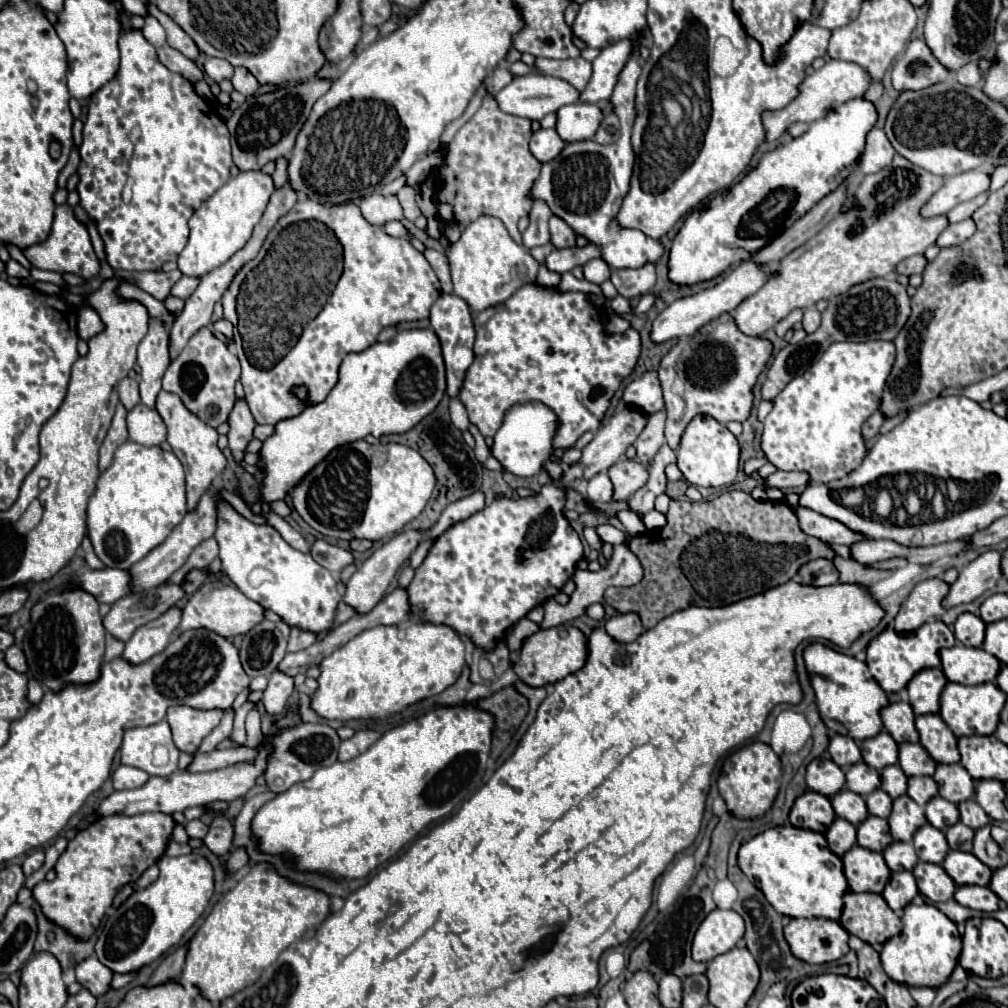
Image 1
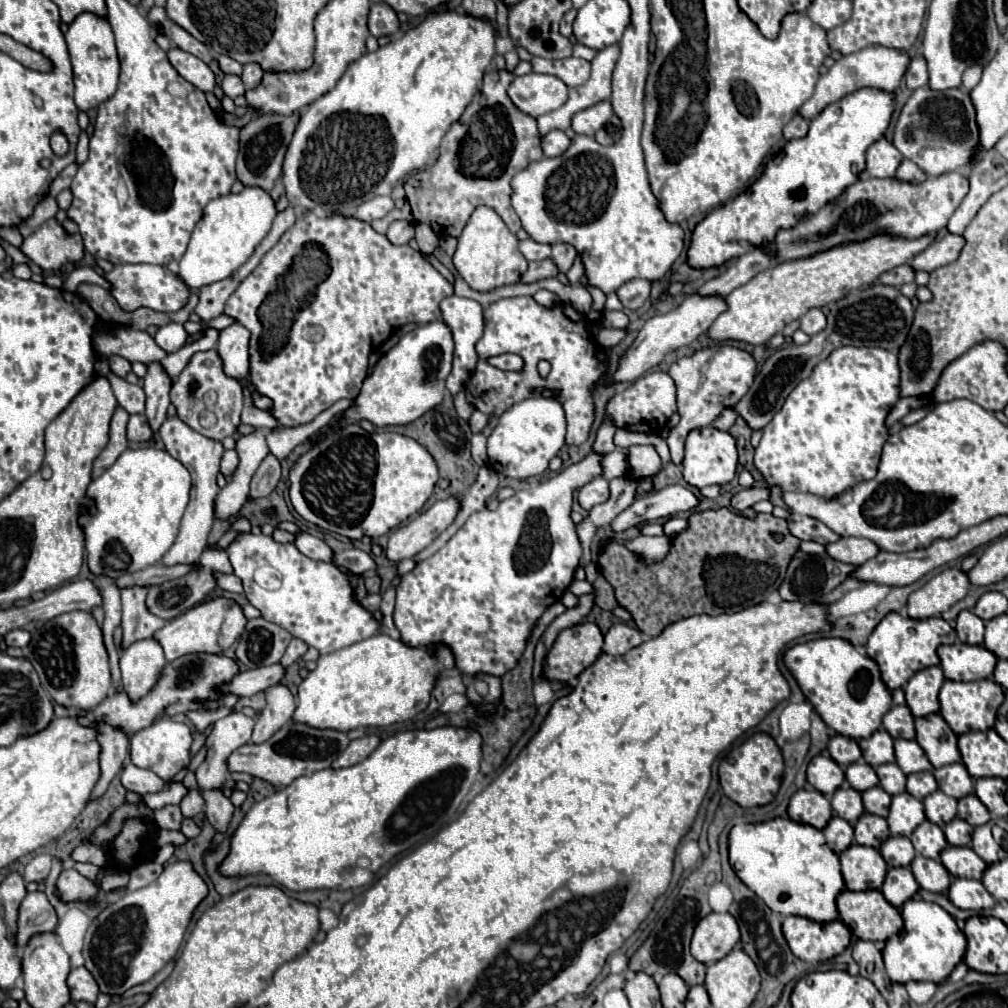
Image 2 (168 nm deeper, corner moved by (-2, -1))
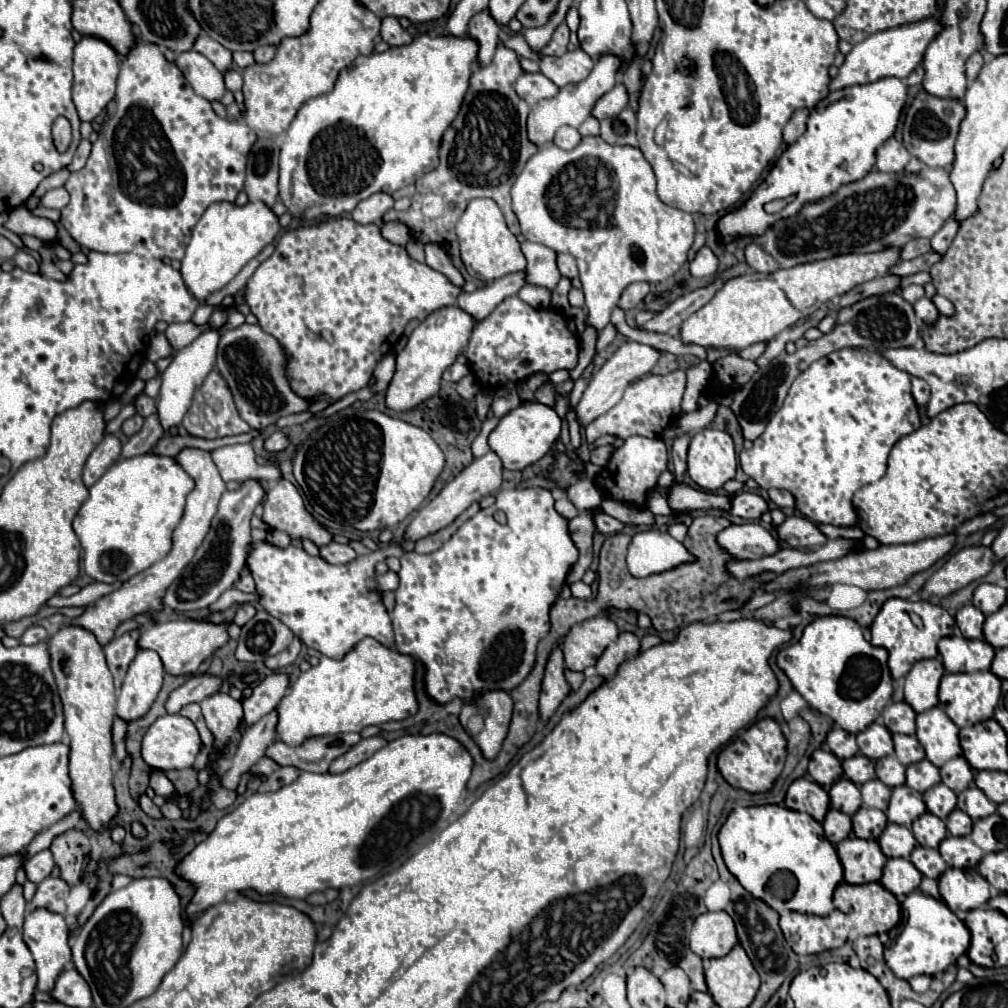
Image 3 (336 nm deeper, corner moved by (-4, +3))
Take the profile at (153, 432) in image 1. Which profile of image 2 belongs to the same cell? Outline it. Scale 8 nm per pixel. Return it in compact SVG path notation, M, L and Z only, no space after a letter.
M131 415L129 423L127 423L127 439L129 441L137 441L137 443L149 443L153 439L153 431L151 425L147 423L147 417L141 415Z

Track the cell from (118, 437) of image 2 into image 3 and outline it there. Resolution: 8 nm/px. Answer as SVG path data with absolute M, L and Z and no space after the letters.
M105 435L85 463L83 469L85 487L91 487L109 469L109 465L113 465L119 459L119 455L121 455L121 441L117 439L117 435Z

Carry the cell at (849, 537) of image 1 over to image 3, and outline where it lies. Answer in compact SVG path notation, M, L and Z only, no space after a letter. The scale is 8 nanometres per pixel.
M787 517L777 529L777 537L791 547L813 547L813 545L825 545L827 537L805 517Z

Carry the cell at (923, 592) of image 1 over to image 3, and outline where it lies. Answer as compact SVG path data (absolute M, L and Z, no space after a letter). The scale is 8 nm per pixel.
M963 547L955 555L947 559L947 563L931 575L931 579L923 587L923 599L933 595L945 597L957 589L963 589L975 579L985 577L993 567L993 551L991 547Z

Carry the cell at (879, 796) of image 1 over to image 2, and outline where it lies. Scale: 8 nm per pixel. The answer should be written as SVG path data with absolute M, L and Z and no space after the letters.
M871 787L871 789L863 791L863 805L865 805L867 813L887 817L889 805L891 805L891 795L887 795L881 787Z

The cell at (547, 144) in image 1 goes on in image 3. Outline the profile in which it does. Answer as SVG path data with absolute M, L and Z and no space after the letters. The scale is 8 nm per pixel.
M561 127L553 139L553 143L561 149L573 149L581 141L581 135L575 127Z

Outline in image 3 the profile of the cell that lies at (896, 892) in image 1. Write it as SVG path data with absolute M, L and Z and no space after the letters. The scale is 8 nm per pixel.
M889 859L883 869L881 883L885 889L893 891L893 895L903 899L919 887L921 877L923 875L915 869L915 865L909 859Z

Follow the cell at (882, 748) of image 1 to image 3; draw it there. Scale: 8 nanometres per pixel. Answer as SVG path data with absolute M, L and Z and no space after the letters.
M871 723L865 731L857 733L857 745L859 745L859 751L873 761L885 755L893 755L891 733L885 731L885 727L877 723Z

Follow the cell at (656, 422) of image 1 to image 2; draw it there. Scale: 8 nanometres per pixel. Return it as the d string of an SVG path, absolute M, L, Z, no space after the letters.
M637 445L629 447L629 465L631 465L631 477L643 479L653 477L661 471L661 459L651 445Z

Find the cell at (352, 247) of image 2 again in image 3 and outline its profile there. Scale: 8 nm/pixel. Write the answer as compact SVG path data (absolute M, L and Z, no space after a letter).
M335 217L321 225L285 231L275 253L247 281L245 299L251 313L259 317L259 325L279 339L291 355L287 375L293 391L307 399L341 399L369 383L375 365L393 349L411 319L423 321L429 313L455 305L459 293L461 289L445 275L413 261L403 247L385 241L377 225L359 225L353 219Z

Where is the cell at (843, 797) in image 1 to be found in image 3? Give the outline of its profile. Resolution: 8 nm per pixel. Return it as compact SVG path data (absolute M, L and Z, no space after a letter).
M841 777L837 783L833 783L829 797L831 797L831 807L841 813L847 813L847 815L853 815L861 807L859 787L845 777Z

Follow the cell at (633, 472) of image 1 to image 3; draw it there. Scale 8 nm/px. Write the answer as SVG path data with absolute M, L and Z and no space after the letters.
M591 511L579 513L575 519L569 521L569 535L571 535L575 547L579 549L579 559L571 567L571 571L567 575L567 583L581 581L583 573L589 569L591 559L593 559L593 541L591 541L593 533L595 533L595 523L591 517Z

